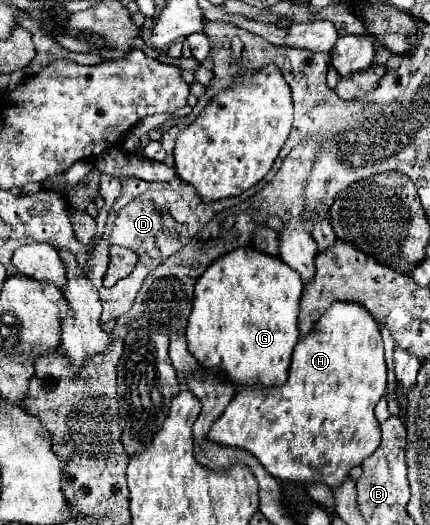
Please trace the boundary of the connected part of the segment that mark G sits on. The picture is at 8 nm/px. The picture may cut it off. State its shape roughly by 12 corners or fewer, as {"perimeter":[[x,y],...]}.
{"perimeter":[[252,246],[196,280],[190,354],[284,384],[304,282]]}

